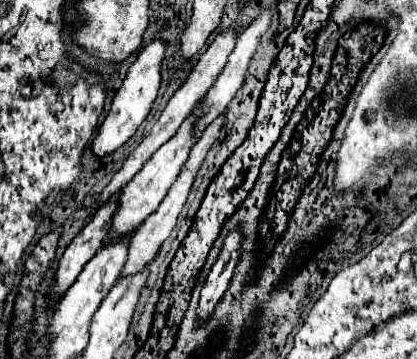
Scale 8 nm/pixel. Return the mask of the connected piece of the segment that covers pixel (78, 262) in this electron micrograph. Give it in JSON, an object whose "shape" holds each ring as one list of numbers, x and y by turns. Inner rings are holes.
{"shape":[[119,192,107,206,99,206,95,210,95,218,77,234,77,238,67,246,59,270,55,274,55,284,51,286,51,298,63,296,67,288,75,282,83,266,97,254,97,250,103,246,103,238,107,238,107,222,111,222,111,214,115,214,115,206,119,204]]}

